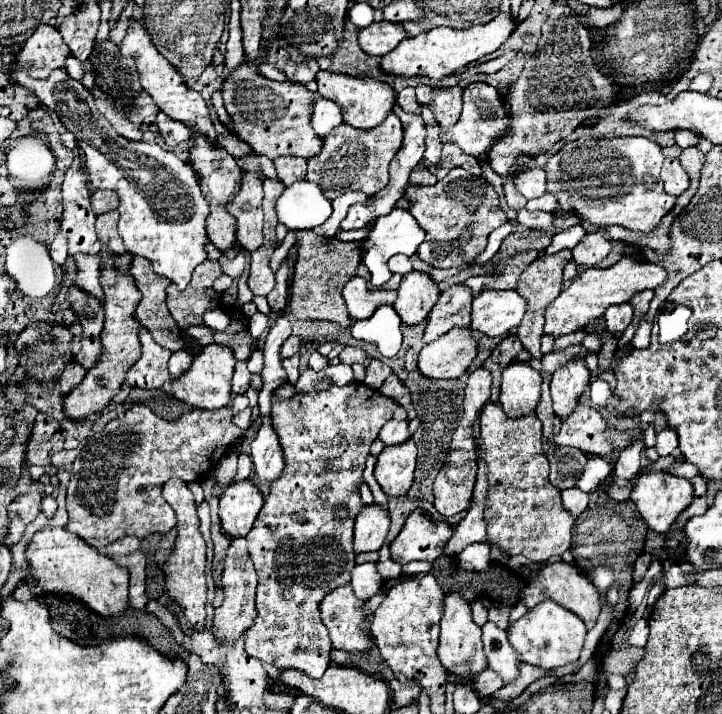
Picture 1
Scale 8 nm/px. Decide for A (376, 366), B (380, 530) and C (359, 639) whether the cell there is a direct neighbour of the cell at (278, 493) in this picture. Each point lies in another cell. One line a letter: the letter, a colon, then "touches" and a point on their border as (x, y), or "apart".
A: touches (369, 387)
B: touches (353, 532)
C: touches (320, 615)

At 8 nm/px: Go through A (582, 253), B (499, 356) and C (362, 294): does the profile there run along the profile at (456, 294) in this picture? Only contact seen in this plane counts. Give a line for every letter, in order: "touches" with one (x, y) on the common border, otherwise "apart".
A: apart
B: apart
C: apart

